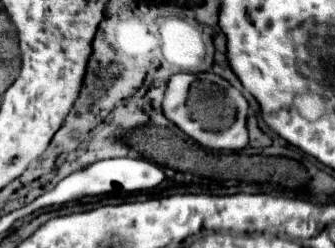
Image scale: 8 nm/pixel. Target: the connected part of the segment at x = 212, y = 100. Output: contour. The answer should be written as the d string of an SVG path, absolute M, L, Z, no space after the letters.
M213 71L205 73L177 73L171 77L165 99L163 113L169 121L173 121L185 135L203 145L205 149L229 149L237 151L247 147L247 99L223 77Z

